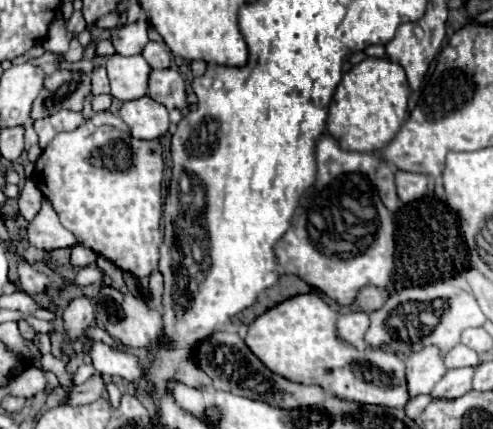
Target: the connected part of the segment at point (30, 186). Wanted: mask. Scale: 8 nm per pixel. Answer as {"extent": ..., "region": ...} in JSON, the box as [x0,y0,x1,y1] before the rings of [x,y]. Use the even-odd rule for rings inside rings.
{"extent":[19,180,43,220],"region":[[[27,180],[21,194],[19,194],[19,212],[25,220],[33,220],[35,214],[41,210],[41,202],[43,202],[43,194],[37,188],[37,184],[33,180]]]}

